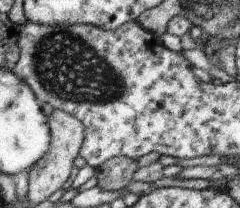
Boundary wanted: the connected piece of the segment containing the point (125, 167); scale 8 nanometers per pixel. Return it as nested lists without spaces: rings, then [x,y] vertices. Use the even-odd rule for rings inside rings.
[[[115,156],[104,161],[99,167],[93,168],[97,186],[105,191],[120,191],[132,181],[137,169],[134,159],[125,156]]]

